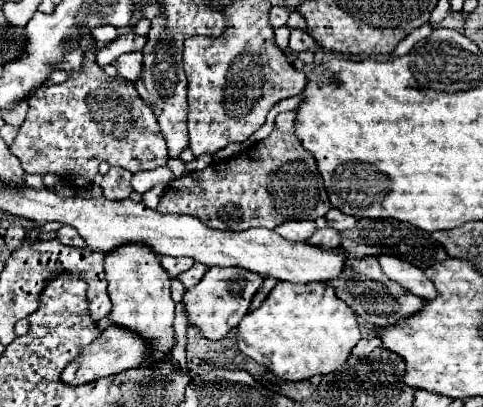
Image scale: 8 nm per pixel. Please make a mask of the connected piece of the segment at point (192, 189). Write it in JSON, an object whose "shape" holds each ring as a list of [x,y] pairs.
{"shape":[[[295,111],[279,113],[273,133],[251,145],[245,153],[227,161],[211,163],[203,171],[191,171],[167,185],[159,213],[193,215],[211,229],[245,231],[251,227],[275,229],[289,217],[279,211],[301,211],[301,219],[325,217],[331,209],[315,157],[303,149],[295,133]]]}

